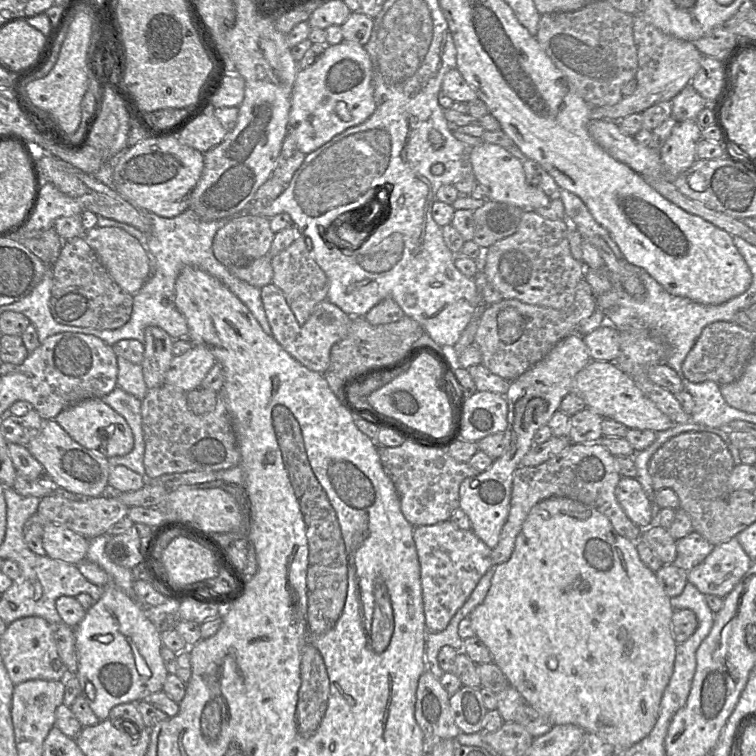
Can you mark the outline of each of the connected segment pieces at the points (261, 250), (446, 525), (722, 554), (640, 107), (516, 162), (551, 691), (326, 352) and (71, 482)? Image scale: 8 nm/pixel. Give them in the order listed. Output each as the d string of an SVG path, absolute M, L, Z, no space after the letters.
M238 214L215 234L213 254L228 270L243 267L269 254L274 235L270 218Z
M450 520L433 525L414 527L415 542L420 565L422 598L425 624L428 632L441 632L447 628L452 617L468 600L481 577L493 566L490 549L472 530L463 530Z
M736 538L714 546L709 555L687 572L687 581L704 595L727 596L753 561Z
M641 12L633 14L633 38L637 47L638 68L635 75L637 88L630 96L624 96L615 105L592 107L592 119L607 119L619 122L630 114L642 113L654 104L663 101L671 101L691 81L700 67L703 55L696 49L693 42L684 41L663 33L657 27L649 23Z
M482 142L469 147L468 160L477 183L486 191L488 200L508 203L522 210L537 210L549 204L551 198L559 198L559 194L547 196L542 190L528 183L523 169L523 160L513 156L503 147Z
M551 497L537 503L527 515L515 539L510 559L495 567L491 585L484 601L468 615L472 629L489 649L495 663L510 686L553 726L573 724L586 733L594 733L613 745L618 753L644 739L653 729L659 715L661 699L674 669L677 643L673 637L671 619L674 609L670 598L659 585L655 572L641 561L636 542L620 536L610 520L596 509L566 497Z
M270 283L261 287L260 290L265 313L275 340L302 365L312 371L324 373L330 364L331 348L347 335L352 317L325 299L315 306L309 319L300 324L279 287Z
M54 419L43 422L39 433L30 440L27 448L43 466L45 476L54 486L86 498L98 497L108 492L111 470L108 458L78 444Z

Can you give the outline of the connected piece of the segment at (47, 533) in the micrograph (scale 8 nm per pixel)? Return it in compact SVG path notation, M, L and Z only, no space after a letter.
M52 522L44 525L42 543L48 557L70 564L85 560L89 548L88 539Z

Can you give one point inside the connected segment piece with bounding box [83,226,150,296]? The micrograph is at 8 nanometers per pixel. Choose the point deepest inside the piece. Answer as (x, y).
(125, 259)

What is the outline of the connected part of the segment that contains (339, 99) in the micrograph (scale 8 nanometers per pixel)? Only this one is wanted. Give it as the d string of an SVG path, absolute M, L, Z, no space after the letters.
M345 40L330 45L313 65L299 69L292 90L288 122L288 133L295 139L298 149L307 155L348 128L364 123L376 110L371 80L372 63L367 51L363 46Z

